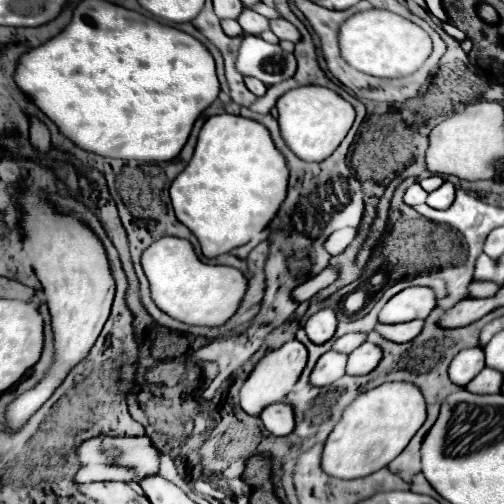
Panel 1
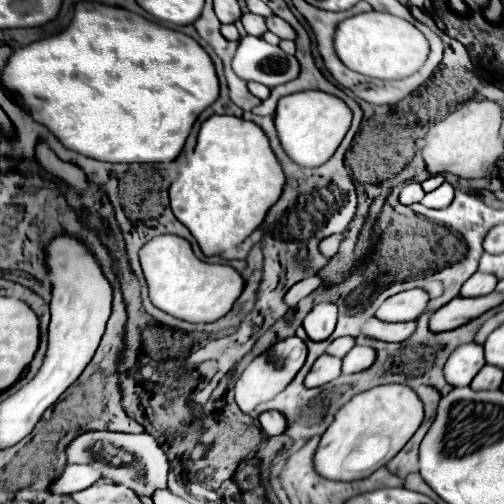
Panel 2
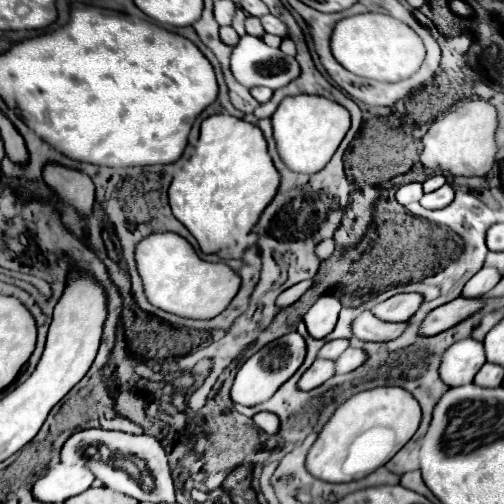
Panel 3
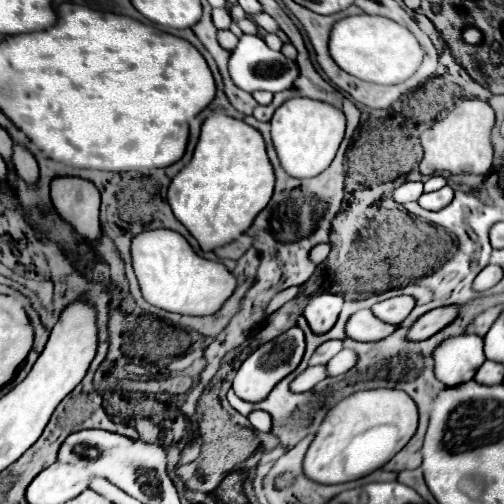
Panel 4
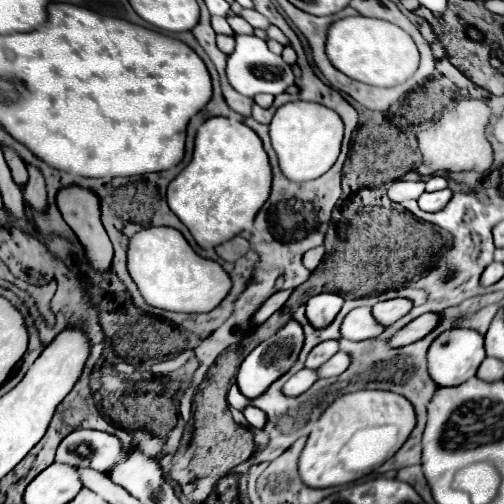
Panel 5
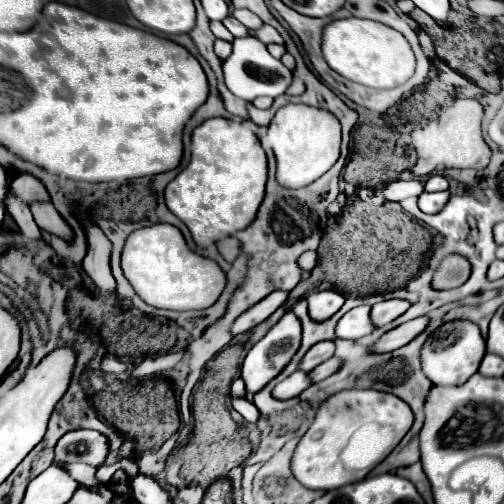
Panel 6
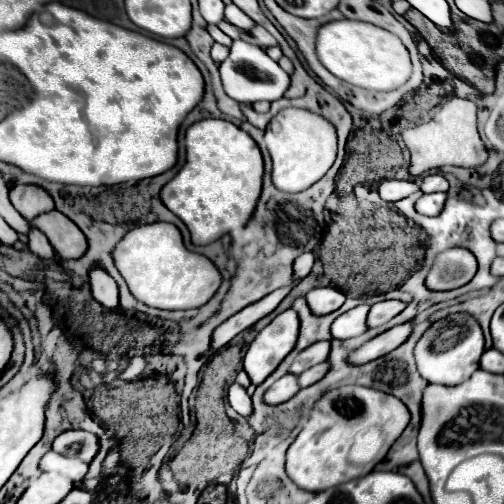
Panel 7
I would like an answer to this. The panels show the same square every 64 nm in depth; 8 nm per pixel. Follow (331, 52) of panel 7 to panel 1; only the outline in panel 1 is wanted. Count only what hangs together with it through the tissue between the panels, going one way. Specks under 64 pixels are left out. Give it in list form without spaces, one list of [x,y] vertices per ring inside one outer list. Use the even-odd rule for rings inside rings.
[[[366,10],[348,18],[338,34],[342,58],[356,70],[378,78],[402,78],[414,74],[430,56],[430,36],[410,20],[388,10]]]

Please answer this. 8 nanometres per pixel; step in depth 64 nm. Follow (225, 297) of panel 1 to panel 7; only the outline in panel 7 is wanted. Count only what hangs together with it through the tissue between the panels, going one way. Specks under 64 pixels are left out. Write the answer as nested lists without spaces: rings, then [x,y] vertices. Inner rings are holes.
[[[168,222],[144,224],[128,230],[116,244],[112,260],[136,300],[164,310],[204,306],[222,280],[218,268],[206,256],[186,250],[180,230]]]

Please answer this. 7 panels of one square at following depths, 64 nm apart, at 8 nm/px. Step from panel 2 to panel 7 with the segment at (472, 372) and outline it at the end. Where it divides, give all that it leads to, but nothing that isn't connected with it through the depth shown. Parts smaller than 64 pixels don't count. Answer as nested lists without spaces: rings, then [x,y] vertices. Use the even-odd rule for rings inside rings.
[[[456,312],[430,324],[430,328],[422,334],[422,338],[414,348],[414,360],[424,380],[444,386],[458,386],[460,382],[468,380],[472,372],[478,370],[478,360],[482,352],[484,352],[484,334],[478,320],[472,314]]]

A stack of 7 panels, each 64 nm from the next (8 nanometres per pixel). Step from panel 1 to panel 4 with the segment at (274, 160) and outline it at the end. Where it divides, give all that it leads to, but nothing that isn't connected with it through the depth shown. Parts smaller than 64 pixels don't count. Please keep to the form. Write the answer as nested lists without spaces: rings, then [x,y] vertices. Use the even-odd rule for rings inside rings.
[[[214,114],[204,120],[192,160],[172,180],[168,204],[204,252],[244,234],[274,190],[274,170],[258,130],[242,120]]]

